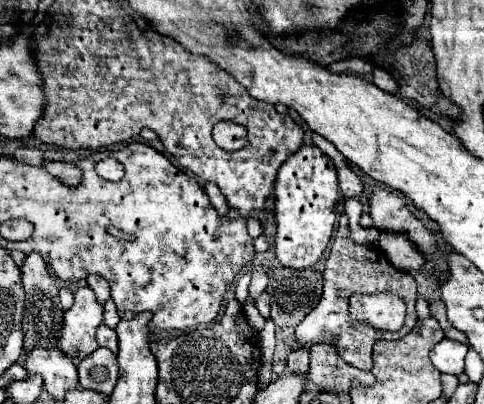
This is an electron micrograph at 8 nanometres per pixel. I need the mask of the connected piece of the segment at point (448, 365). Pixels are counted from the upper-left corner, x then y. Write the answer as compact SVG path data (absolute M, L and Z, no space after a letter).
M444 338L442 342L438 342L434 346L434 350L430 352L430 360L432 364L446 374L454 374L460 376L464 372L464 358L466 358L468 346L456 340L448 340Z

